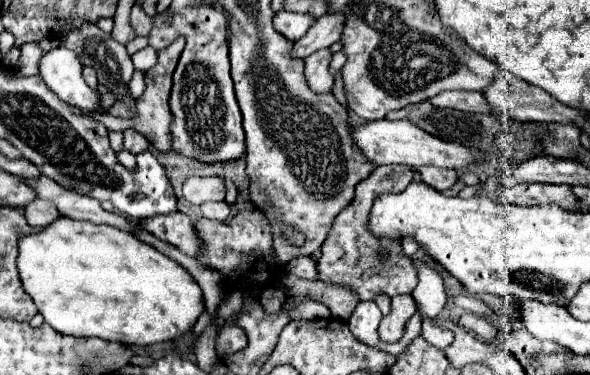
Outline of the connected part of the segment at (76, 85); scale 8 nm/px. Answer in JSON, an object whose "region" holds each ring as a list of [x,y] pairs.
{"region":[[[54,48],[38,60],[40,78],[64,102],[94,112],[100,106],[98,96],[82,78],[82,64],[68,48]]]}

